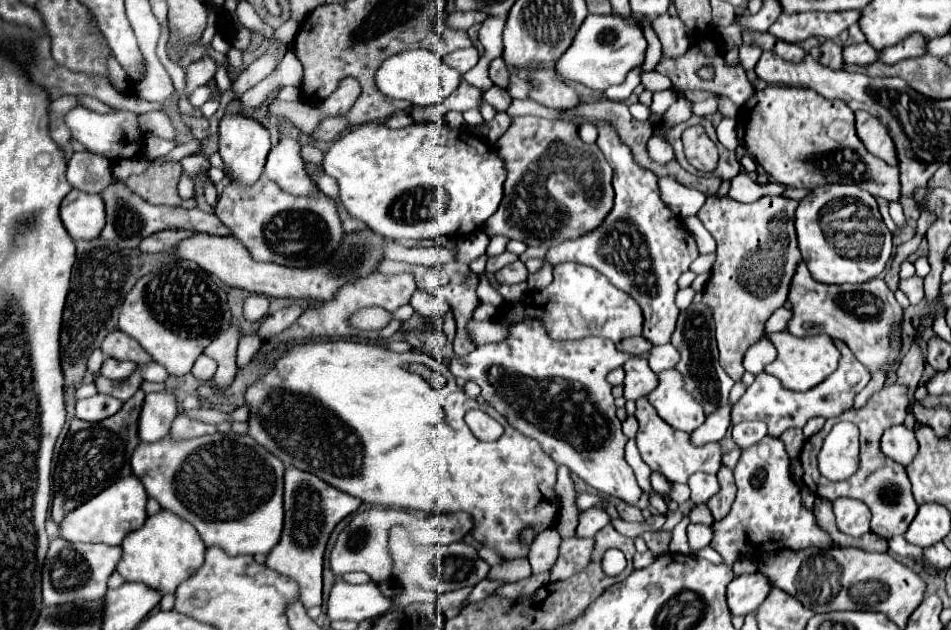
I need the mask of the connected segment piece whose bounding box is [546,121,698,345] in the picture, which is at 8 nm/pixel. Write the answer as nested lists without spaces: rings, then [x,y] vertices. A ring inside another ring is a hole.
[[[598,121],[596,129],[599,133],[596,145],[604,151],[604,157],[614,169],[614,209],[610,211],[608,219],[604,219],[604,223],[592,233],[550,247],[546,259],[552,265],[576,261],[606,275],[612,285],[626,291],[642,307],[644,337],[652,345],[666,345],[672,339],[678,319],[678,309],[674,305],[674,295],[678,291],[676,281],[698,257],[698,245],[682,221],[662,203],[656,185],[658,177],[636,163],[632,151],[628,151],[628,147],[618,137],[616,127],[610,121]]]

